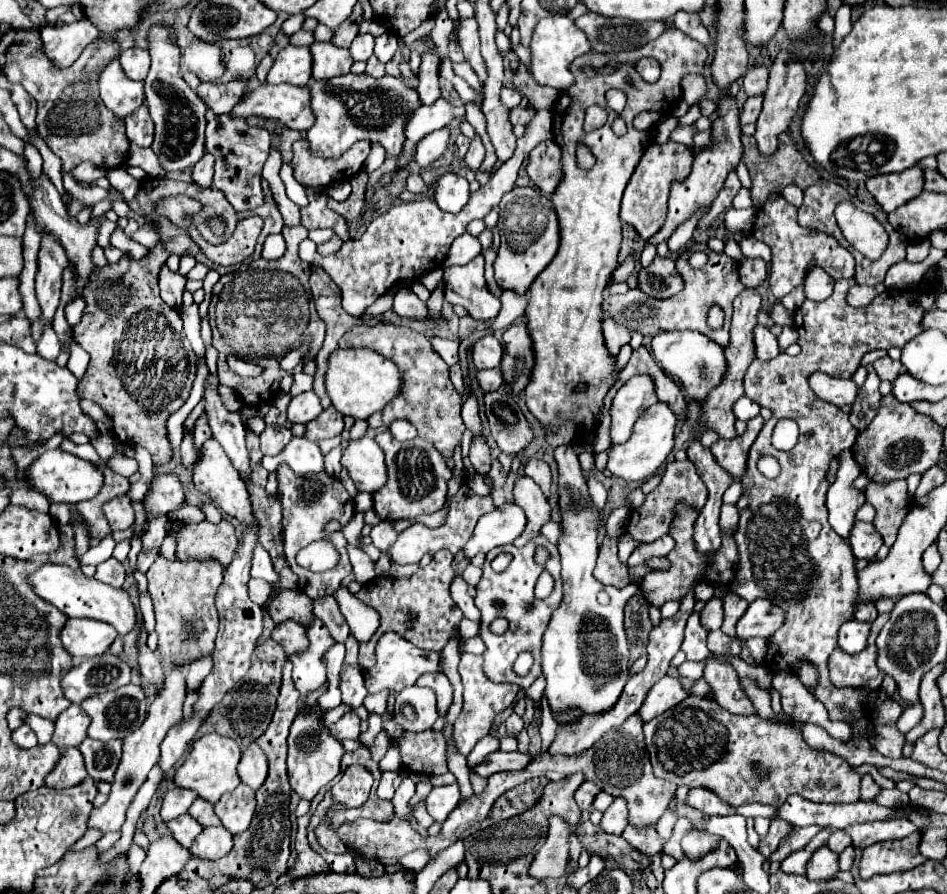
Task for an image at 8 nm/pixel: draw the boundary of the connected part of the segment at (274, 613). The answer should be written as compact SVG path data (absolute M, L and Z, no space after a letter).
M273 587L269 593L269 599L265 603L265 609L275 623L293 619L293 621L307 625L307 621L311 621L311 617L313 617L313 605L311 603L313 601L307 595L303 595L299 589L295 589L295 591L279 589L277 591Z

